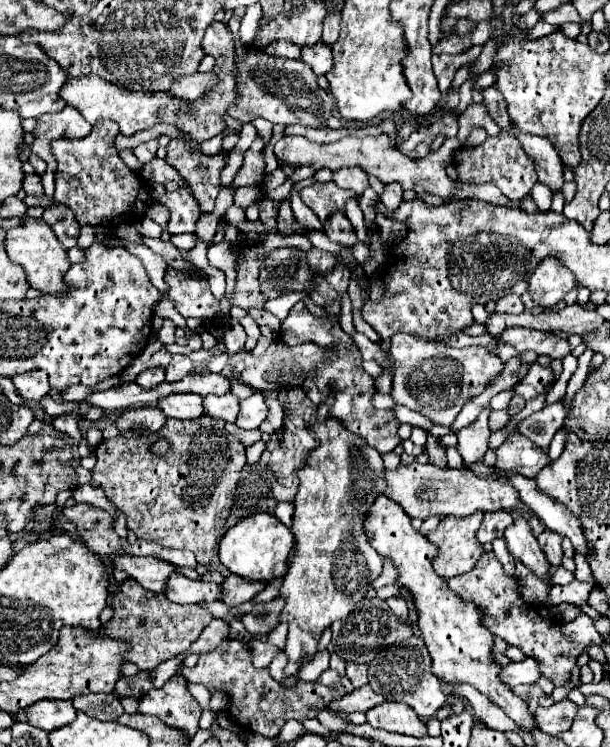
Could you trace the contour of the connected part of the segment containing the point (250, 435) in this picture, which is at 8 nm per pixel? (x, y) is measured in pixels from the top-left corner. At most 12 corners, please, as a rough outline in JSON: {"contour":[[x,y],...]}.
{"contour":[[227,423],[231,435],[235,435],[245,447],[261,439],[261,431],[241,431]]}

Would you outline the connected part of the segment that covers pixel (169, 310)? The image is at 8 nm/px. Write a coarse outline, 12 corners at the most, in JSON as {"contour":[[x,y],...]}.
{"contour":[[162,298],[155,314],[183,328],[187,339],[194,332],[171,300]]}

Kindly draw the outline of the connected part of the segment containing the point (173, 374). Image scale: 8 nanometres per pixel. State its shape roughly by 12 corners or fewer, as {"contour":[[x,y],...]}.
{"contour":[[185,355],[171,363],[165,373],[167,381],[179,381],[193,369],[193,361]]}

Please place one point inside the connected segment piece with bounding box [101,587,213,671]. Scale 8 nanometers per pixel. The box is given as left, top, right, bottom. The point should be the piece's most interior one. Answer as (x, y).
(158, 633)

